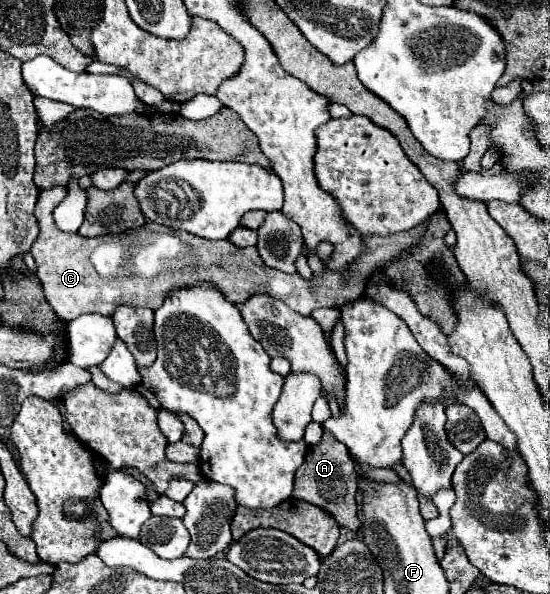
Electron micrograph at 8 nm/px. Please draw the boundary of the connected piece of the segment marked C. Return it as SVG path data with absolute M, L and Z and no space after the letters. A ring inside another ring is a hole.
M66 187L44 189L36 201L36 219L40 225L40 235L32 245L30 253L36 259L36 275L42 281L44 295L58 317L64 321L72 321L84 313L100 313L112 315L118 305L132 307L150 307L158 309L164 299L182 287L200 285L200 281L212 283L230 303L242 303L252 293L268 293L284 301L290 309L300 315L310 315L320 307L340 307L344 303L352 303L360 299L364 291L364 281L372 271L386 269L394 259L412 251L422 235L426 233L428 219L416 225L410 231L394 233L394 235L372 235L366 239L366 253L360 255L358 263L352 265L352 279L344 281L338 273L324 269L322 279L312 277L304 281L298 273L288 275L264 265L256 247L240 249L228 239L222 241L206 241L202 237L190 235L186 231L176 231L162 227L158 223L148 221L146 225L124 231L122 235L104 235L104 237L82 237L78 233L64 233L56 227L52 219L52 211L66 197ZM174 235L174 259L170 257L170 249L162 247L162 237Z

